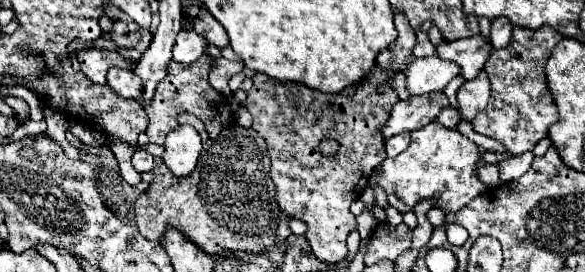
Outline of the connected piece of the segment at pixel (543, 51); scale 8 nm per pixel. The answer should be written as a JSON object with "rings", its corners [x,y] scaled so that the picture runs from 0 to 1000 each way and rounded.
{"rings":[[[882,96],[875,110],[875,147],[865,176],[841,184],[831,228],[831,265],[838,287],[838,375],[810,426],[803,449],[817,493],[851,515],[868,566],[892,566],[909,551],[937,493],[937,463],[954,449],[954,404],[940,360],[926,228],[933,228],[947,169],[961,147],[961,125],[940,96],[920,110]]]}

